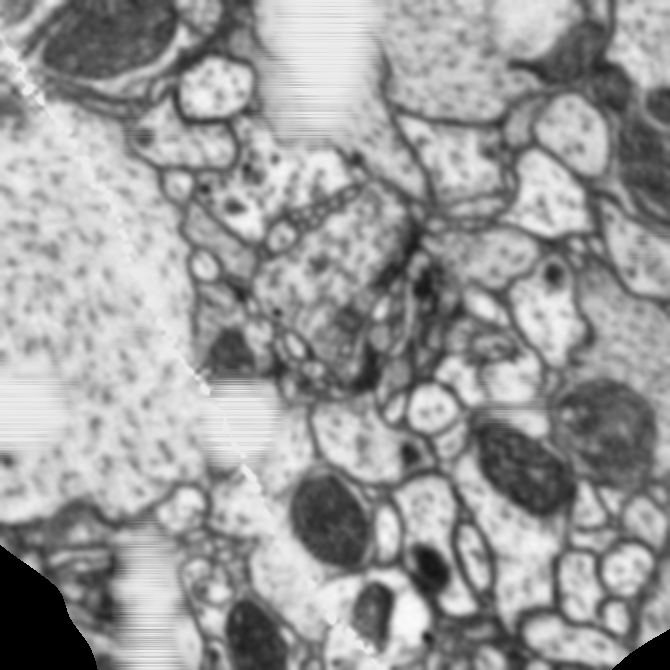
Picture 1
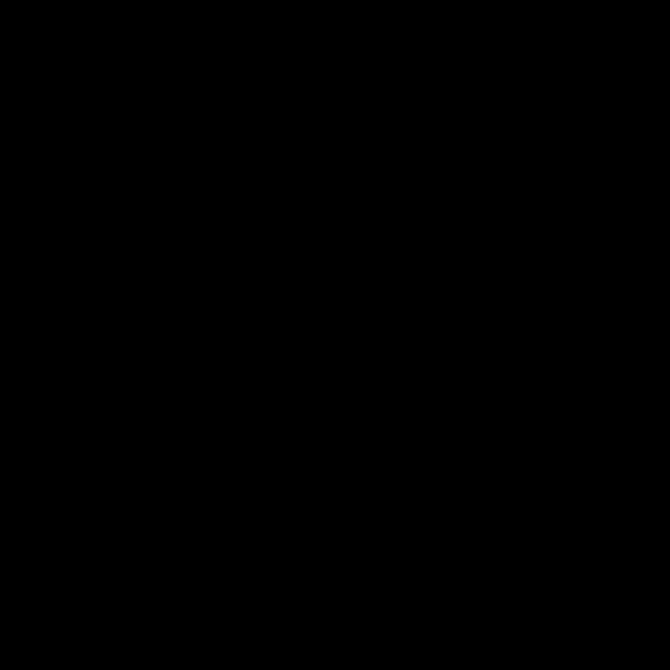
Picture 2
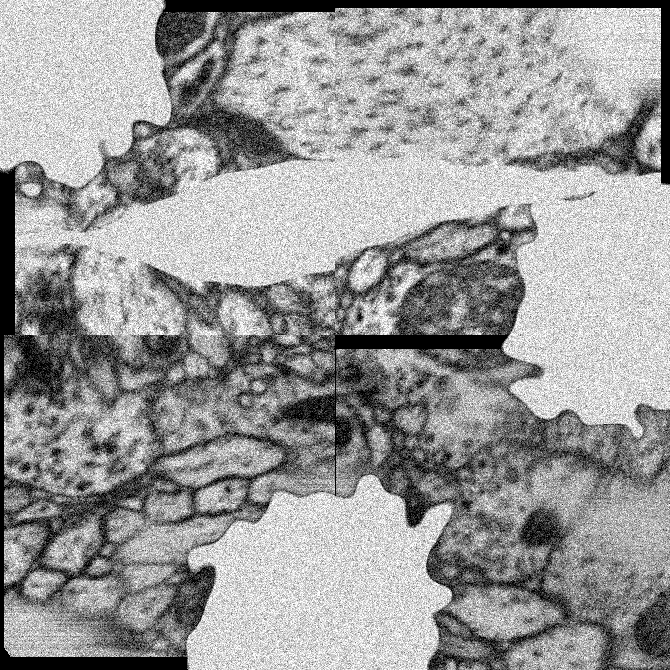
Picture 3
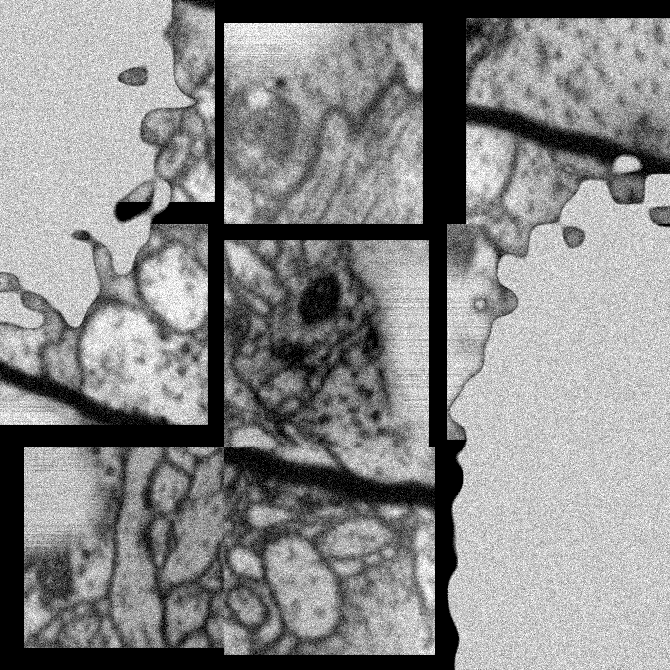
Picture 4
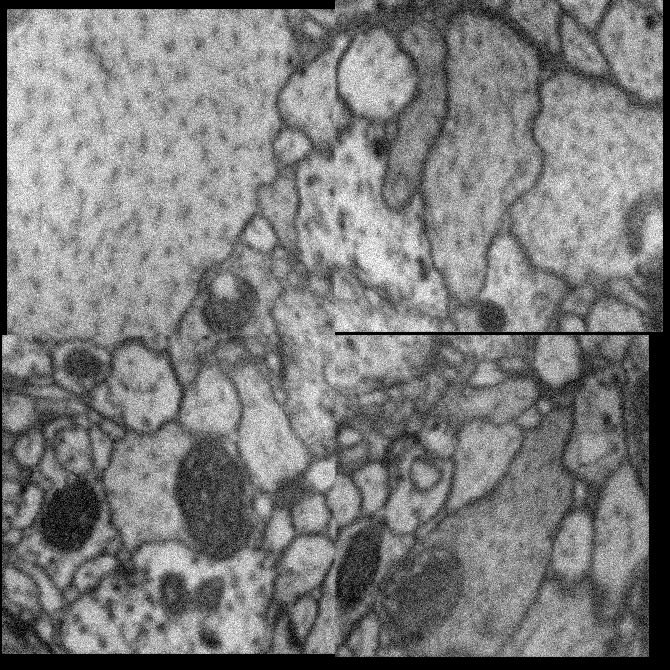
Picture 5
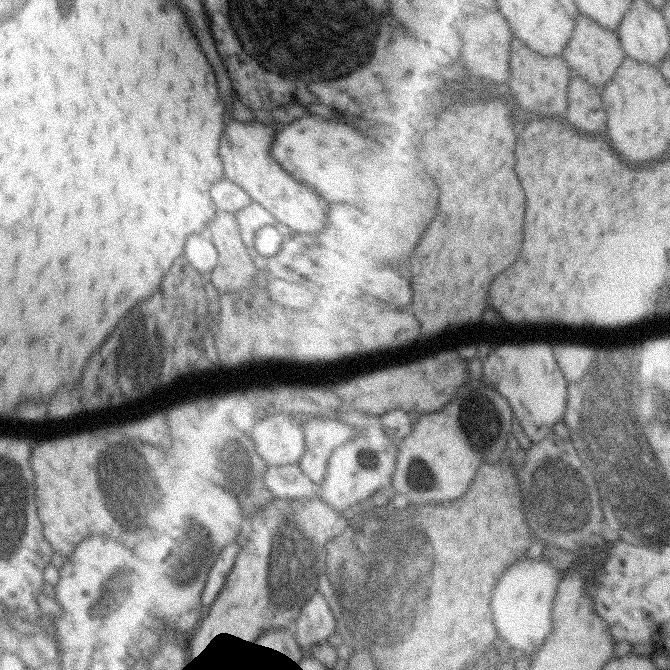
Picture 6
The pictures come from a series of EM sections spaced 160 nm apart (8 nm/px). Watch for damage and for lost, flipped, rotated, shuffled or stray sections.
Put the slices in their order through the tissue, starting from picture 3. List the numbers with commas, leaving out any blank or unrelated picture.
3, 4, 5, 1, 6

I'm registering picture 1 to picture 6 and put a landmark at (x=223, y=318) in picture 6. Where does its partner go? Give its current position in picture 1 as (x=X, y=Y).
(x=263, y=303)

